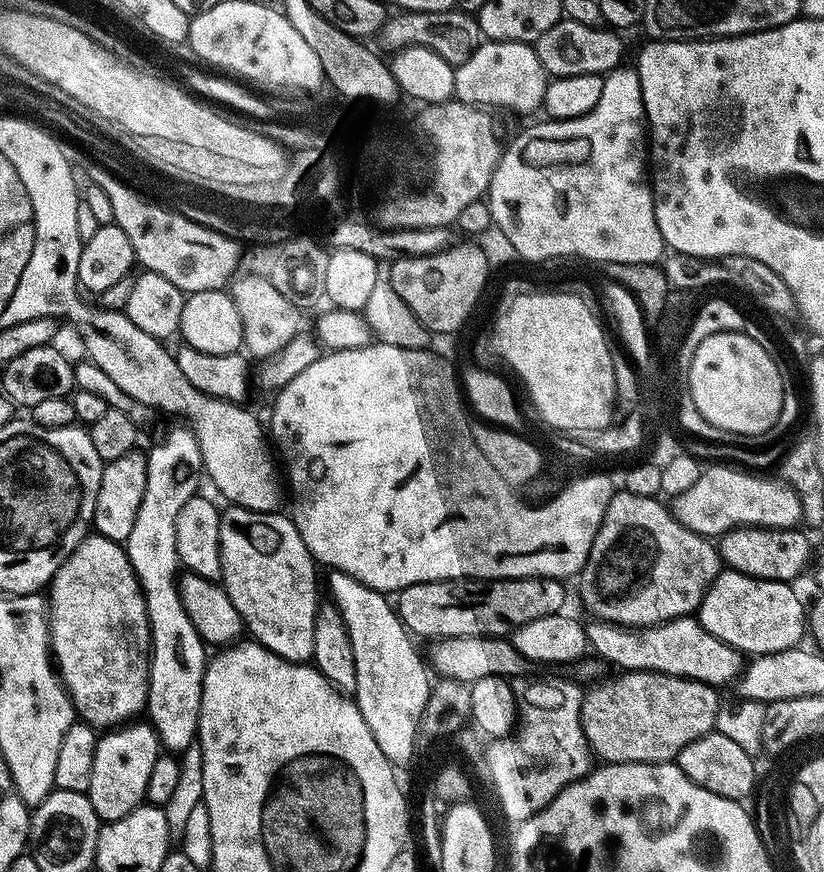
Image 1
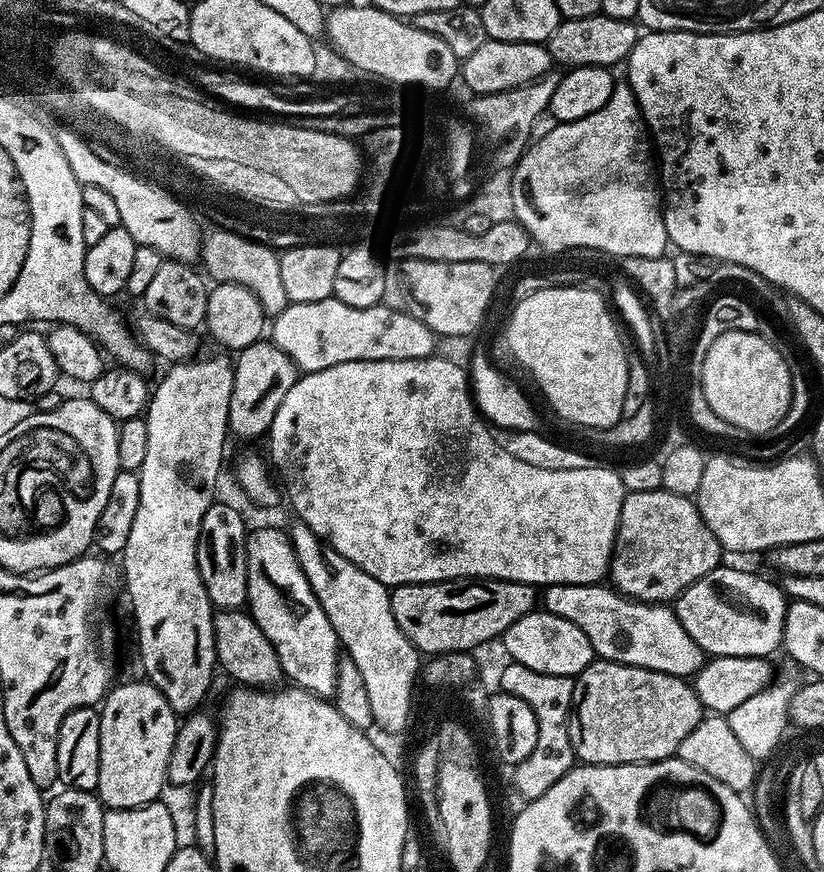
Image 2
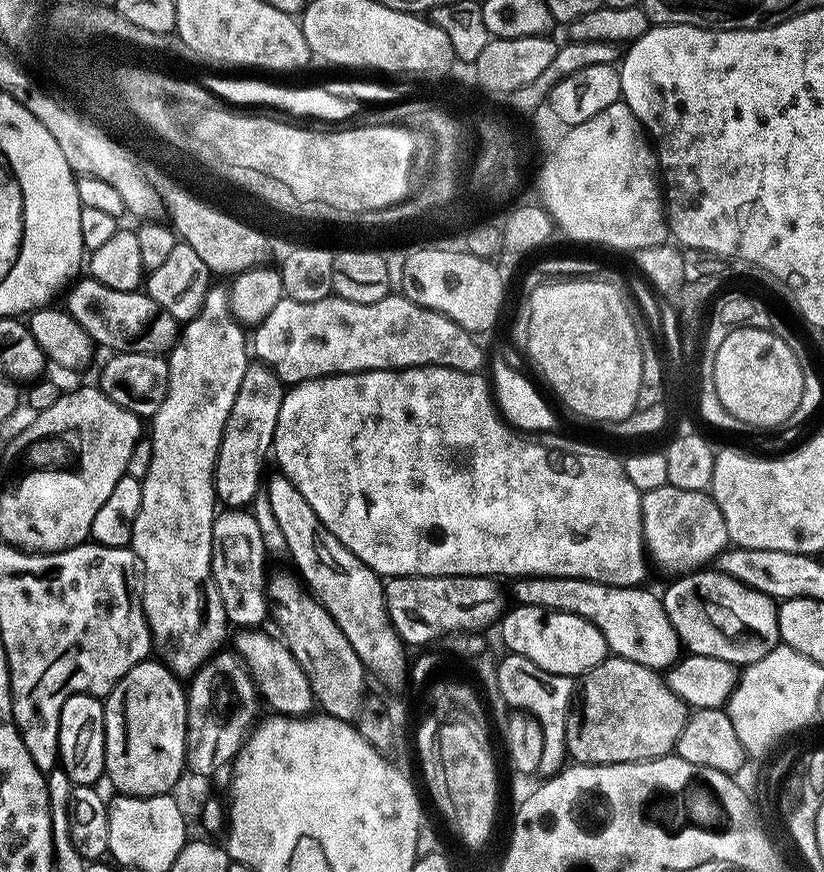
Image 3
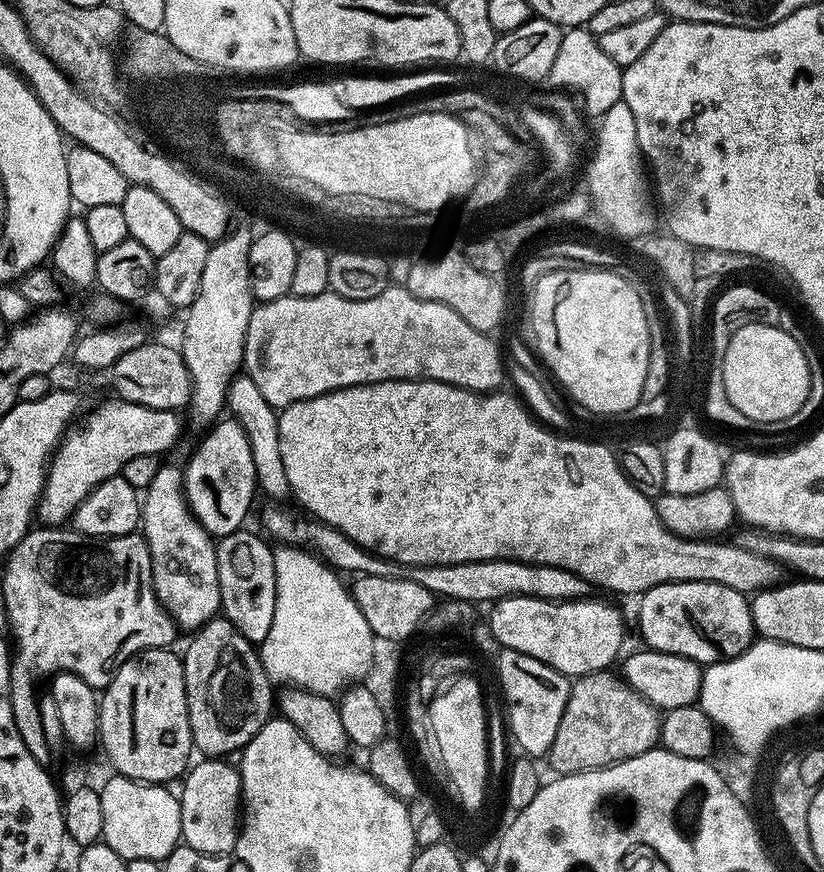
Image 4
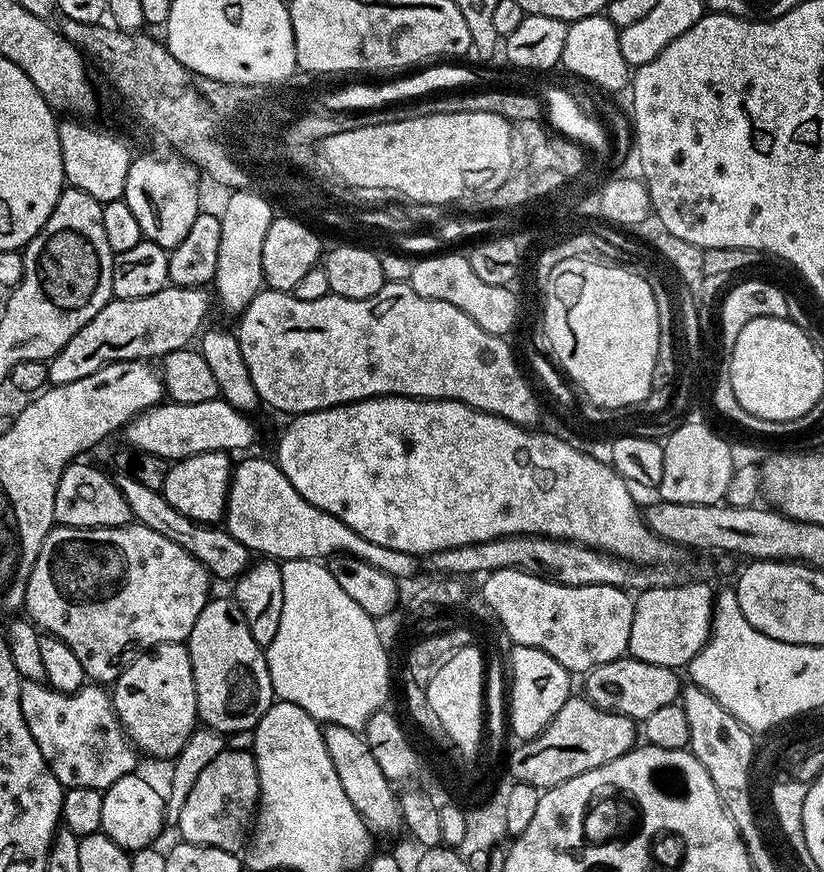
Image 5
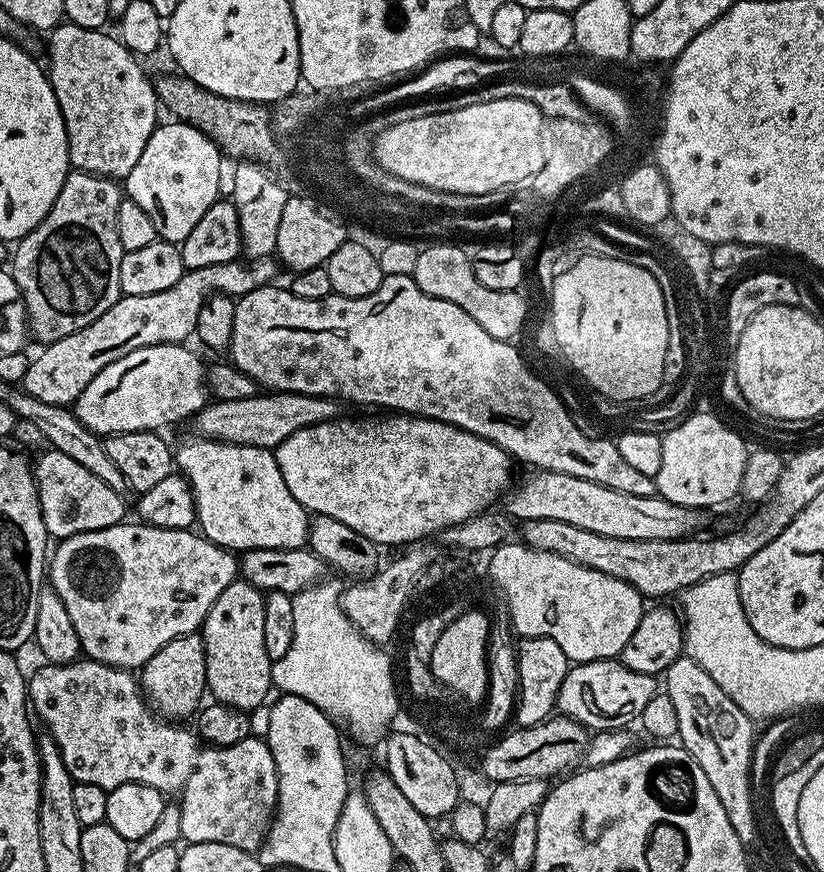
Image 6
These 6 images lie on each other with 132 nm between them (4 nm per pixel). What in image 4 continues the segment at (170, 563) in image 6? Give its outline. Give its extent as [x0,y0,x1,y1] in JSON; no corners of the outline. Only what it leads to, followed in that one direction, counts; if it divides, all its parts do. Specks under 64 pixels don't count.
[3,526,178,700]

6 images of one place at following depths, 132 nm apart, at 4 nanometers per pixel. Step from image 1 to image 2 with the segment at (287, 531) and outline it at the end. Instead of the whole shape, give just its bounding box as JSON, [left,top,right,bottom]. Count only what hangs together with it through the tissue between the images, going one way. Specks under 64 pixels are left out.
[247,526,342,698]

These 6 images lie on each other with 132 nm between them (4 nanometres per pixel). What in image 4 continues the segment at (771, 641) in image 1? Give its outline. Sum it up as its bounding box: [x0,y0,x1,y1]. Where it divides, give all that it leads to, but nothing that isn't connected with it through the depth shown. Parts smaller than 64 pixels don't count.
[640,582,757,666]

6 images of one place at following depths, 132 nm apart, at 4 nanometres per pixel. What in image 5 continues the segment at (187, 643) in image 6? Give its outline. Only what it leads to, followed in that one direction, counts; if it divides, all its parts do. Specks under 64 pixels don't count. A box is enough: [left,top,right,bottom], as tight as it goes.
[112,643,198,758]

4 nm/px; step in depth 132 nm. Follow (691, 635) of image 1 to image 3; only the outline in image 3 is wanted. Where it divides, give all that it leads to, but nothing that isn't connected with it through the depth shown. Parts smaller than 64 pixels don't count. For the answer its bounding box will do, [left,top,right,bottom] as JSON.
[512,576,682,670]

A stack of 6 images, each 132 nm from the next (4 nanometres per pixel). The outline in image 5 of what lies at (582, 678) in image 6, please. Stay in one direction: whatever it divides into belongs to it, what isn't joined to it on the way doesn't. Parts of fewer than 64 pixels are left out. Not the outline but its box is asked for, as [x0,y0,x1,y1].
[583,658,682,722]

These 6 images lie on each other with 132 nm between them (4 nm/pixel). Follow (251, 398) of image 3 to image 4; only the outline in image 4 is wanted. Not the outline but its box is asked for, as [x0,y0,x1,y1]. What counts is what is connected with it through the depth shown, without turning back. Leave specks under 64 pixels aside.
[184,418,258,538]

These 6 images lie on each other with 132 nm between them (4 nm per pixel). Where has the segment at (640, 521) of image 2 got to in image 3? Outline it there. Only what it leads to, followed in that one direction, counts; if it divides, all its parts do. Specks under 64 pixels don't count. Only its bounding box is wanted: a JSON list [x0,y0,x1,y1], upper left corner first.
[640,484,730,570]

